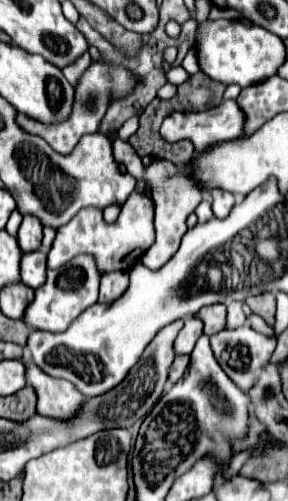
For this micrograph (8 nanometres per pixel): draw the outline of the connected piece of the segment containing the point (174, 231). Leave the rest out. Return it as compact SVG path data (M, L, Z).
M116 138L114 140L114 158L116 162L124 164L126 170L134 176L134 178L144 178L148 186L150 186L150 196L156 204L156 218L154 218L154 228L156 228L156 240L154 244L146 250L146 254L140 258L140 262L150 268L150 270L158 270L160 266L164 266L172 256L174 252L178 250L180 246L180 240L186 232L186 218L188 214L194 212L194 208L200 204L202 200L202 186L194 180L192 176L192 166L186 164L186 166L176 166L172 162L166 162L166 160L156 159L150 168L144 170L140 158L136 152L132 152L132 148L128 146L128 142Z

